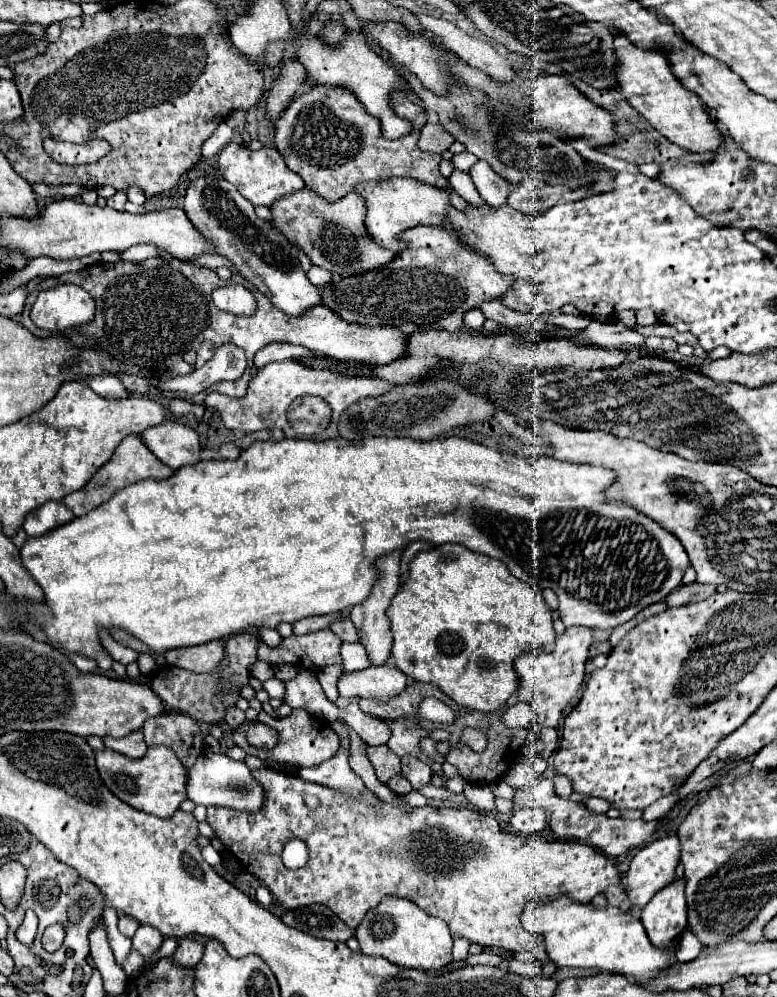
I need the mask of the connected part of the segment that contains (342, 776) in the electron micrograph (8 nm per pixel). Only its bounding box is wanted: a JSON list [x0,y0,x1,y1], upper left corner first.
[297,720,365,800]

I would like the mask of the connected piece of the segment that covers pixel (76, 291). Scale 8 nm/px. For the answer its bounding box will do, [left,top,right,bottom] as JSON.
[31,284,93,332]

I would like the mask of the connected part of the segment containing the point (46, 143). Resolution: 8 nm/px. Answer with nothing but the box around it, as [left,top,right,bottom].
[43,136,111,164]

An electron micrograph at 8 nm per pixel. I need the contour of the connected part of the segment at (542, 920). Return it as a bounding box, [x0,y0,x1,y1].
[523,898,675,980]

